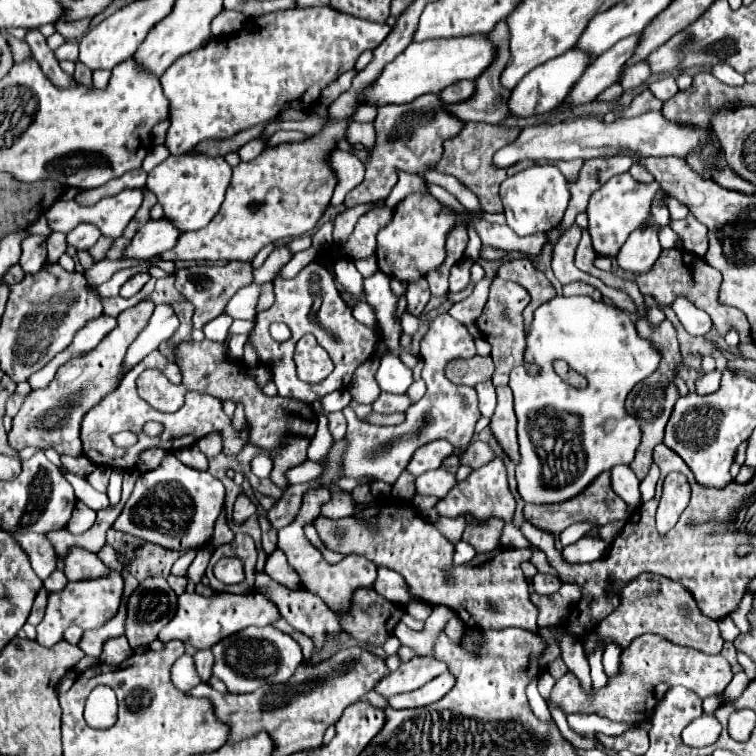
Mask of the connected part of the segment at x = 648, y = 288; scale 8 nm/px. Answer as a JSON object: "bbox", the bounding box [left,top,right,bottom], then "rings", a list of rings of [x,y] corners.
{"bbox":[635,249,751,343],"rings":[[[665,249],[661,253],[661,257],[657,259],[657,265],[653,265],[653,269],[649,269],[649,273],[637,273],[635,275],[635,283],[639,285],[643,295],[655,297],[655,301],[661,303],[661,305],[671,305],[673,297],[679,297],[679,295],[689,297],[699,309],[703,309],[711,315],[713,325],[717,327],[717,331],[721,335],[725,335],[729,331],[729,327],[735,327],[739,331],[743,343],[751,341],[749,321],[747,321],[745,313],[741,313],[735,307],[721,305],[717,301],[717,291],[719,291],[719,285],[721,285],[721,273],[717,269],[709,267],[701,257],[695,257],[695,255],[691,255],[683,249],[669,249],[669,251]]]}

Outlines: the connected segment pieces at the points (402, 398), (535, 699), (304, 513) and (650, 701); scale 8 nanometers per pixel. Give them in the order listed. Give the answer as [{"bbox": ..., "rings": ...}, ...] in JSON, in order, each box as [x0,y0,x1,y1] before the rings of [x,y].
[{"bbox":[373,393,411,413],"rings":[[[381,393],[379,399],[373,403],[373,411],[377,413],[405,413],[411,407],[411,399],[407,395],[393,395]]]},{"bbox":[526,677,551,721],"rings":[[[533,677],[533,679],[531,679],[527,686],[526,695],[533,713],[539,717],[539,719],[549,721],[549,719],[551,719],[551,714],[545,700],[541,697],[538,691],[538,680],[539,677]]]},{"bbox":[279,489,377,611],"rings":[[[309,489],[309,491],[305,491],[303,505],[301,505],[301,511],[299,511],[297,519],[291,525],[287,525],[279,531],[279,549],[287,553],[287,561],[301,575],[301,583],[303,583],[305,589],[317,593],[329,605],[331,611],[347,611],[349,605],[351,605],[353,591],[359,589],[359,587],[371,587],[373,585],[373,581],[377,577],[377,567],[371,561],[357,555],[348,555],[337,565],[329,565],[323,559],[321,551],[307,541],[307,537],[303,533],[303,527],[307,523],[313,523],[313,519],[321,513],[321,505],[327,503],[327,499],[331,499],[331,493],[327,489]]]},{"bbox":[551,633,733,723],"rings":[[[655,633],[635,637],[629,649],[621,651],[621,673],[611,677],[603,689],[583,691],[579,679],[573,673],[565,673],[553,687],[551,701],[563,707],[567,713],[595,713],[619,723],[641,723],[649,721],[657,701],[665,697],[671,687],[683,685],[691,689],[701,699],[721,695],[723,689],[733,679],[731,665],[723,655],[705,655],[693,647],[681,647]]]}]

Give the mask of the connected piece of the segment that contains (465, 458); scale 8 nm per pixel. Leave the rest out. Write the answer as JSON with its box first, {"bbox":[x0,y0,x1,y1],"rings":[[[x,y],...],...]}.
{"bbox":[445,441,495,469],"rings":[[[473,441],[459,457],[455,457],[455,455],[447,457],[447,459],[445,459],[445,461],[447,461],[445,467],[455,469],[455,465],[469,465],[469,467],[477,469],[477,467],[489,463],[493,457],[495,457],[495,453],[493,453],[491,447],[487,447],[485,441]]]}

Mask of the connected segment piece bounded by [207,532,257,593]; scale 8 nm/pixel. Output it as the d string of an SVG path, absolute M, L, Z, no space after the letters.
M243 532L235 534L235 539L227 545L221 545L213 551L209 567L207 567L207 577L213 575L213 561L219 561L221 557L239 557L243 561L245 581L237 585L237 593L251 593L255 589L255 568L257 562L257 549L253 538Z

